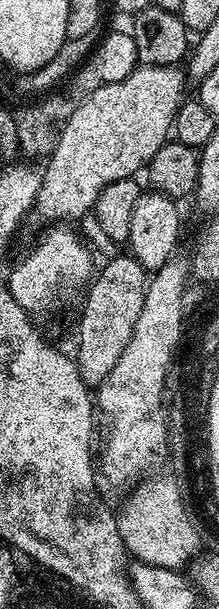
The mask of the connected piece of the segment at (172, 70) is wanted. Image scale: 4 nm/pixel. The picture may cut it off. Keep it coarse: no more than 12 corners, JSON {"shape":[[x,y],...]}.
{"shape":[[137,66],[74,109],[34,211],[79,221],[169,142],[186,75]]}

